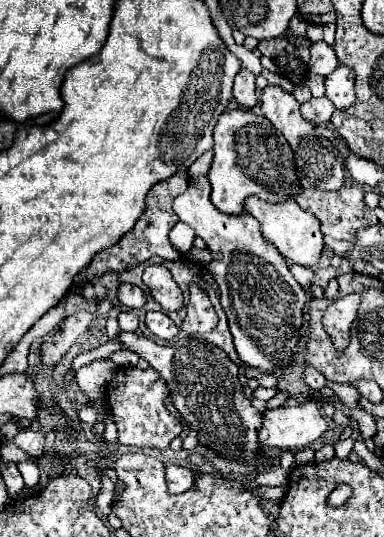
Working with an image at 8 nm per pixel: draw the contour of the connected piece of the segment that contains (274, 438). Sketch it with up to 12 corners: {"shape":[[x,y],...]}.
{"shape":[[314,401],[262,415],[266,447],[302,449],[326,431]]}

